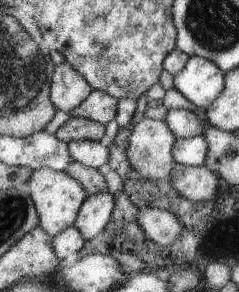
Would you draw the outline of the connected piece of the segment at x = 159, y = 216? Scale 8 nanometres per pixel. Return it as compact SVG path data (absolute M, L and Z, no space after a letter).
M157 207L140 209L136 220L146 237L159 246L170 245L180 238L183 230L183 223L178 217Z

